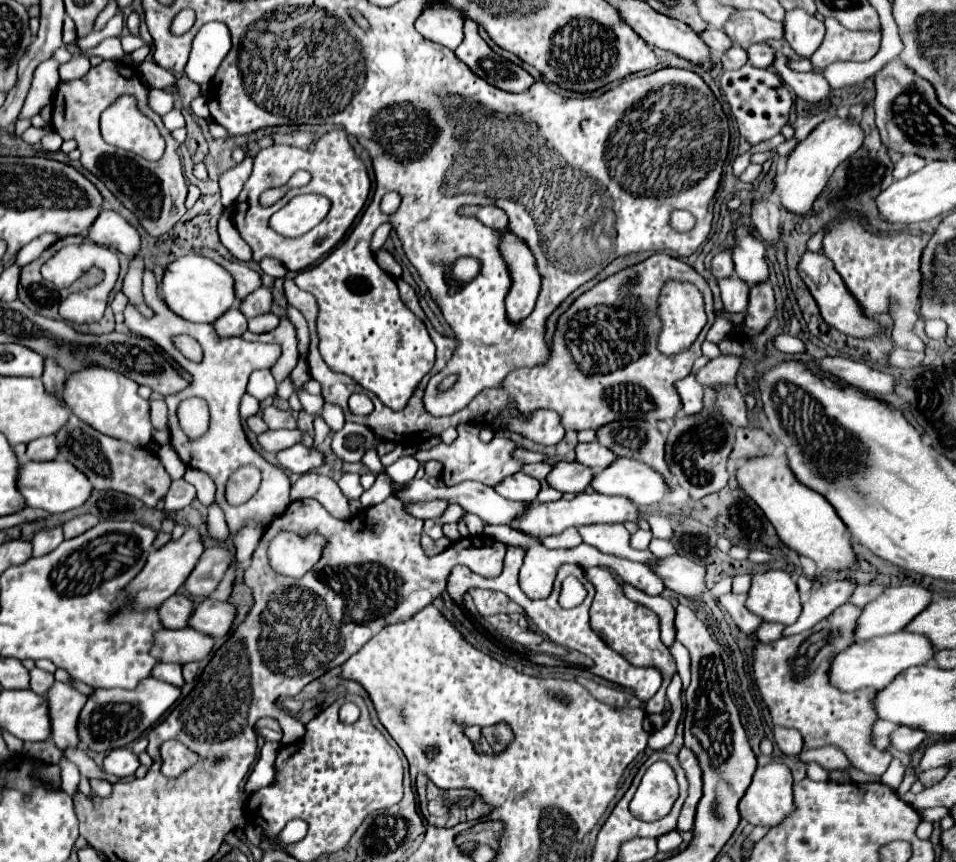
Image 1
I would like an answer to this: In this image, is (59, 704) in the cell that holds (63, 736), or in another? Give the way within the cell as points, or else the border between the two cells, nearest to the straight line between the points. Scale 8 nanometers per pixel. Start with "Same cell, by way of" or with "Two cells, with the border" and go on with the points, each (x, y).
Same cell, by way of (55, 713)

